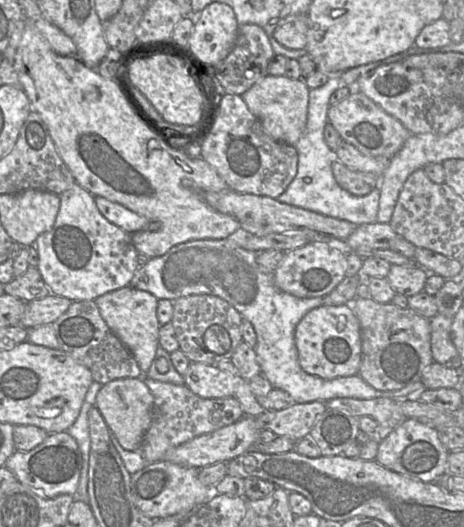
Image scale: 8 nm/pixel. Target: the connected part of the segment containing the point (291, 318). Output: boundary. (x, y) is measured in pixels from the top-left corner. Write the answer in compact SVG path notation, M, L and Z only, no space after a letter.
M228 238L191 240L173 246L162 256L150 258L149 261L136 270L129 286L147 291L158 300L169 299L174 301L177 298L188 295L209 294L227 301L241 314L243 319L252 324L255 330L257 343L254 350L261 373L273 388L286 391L296 403L329 401L334 398L416 400L414 396L426 390L421 381L416 381L400 390L377 390L366 383L359 374L324 379L306 373L299 365L298 352L295 345L295 328L307 312L323 305L323 297L296 297L278 289L274 283L273 273L264 272L258 265L256 261L257 253L240 247Z

